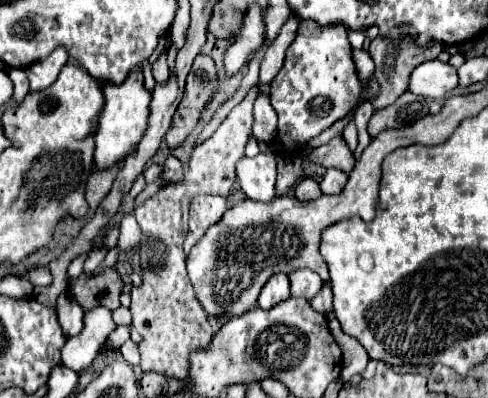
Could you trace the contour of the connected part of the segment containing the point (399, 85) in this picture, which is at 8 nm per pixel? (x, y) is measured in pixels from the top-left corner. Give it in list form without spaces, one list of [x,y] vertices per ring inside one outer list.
[[[372,39],[370,43],[370,57],[374,59],[376,63],[376,69],[374,69],[374,77],[376,81],[380,81],[380,93],[376,95],[376,101],[370,101],[374,105],[374,109],[384,109],[386,105],[394,103],[406,89],[408,89],[408,77],[410,77],[410,71],[424,63],[424,61],[430,61],[430,59],[436,59],[440,53],[444,51],[444,45],[442,43],[428,43],[424,47],[416,47],[414,43],[410,43],[408,39]]]

